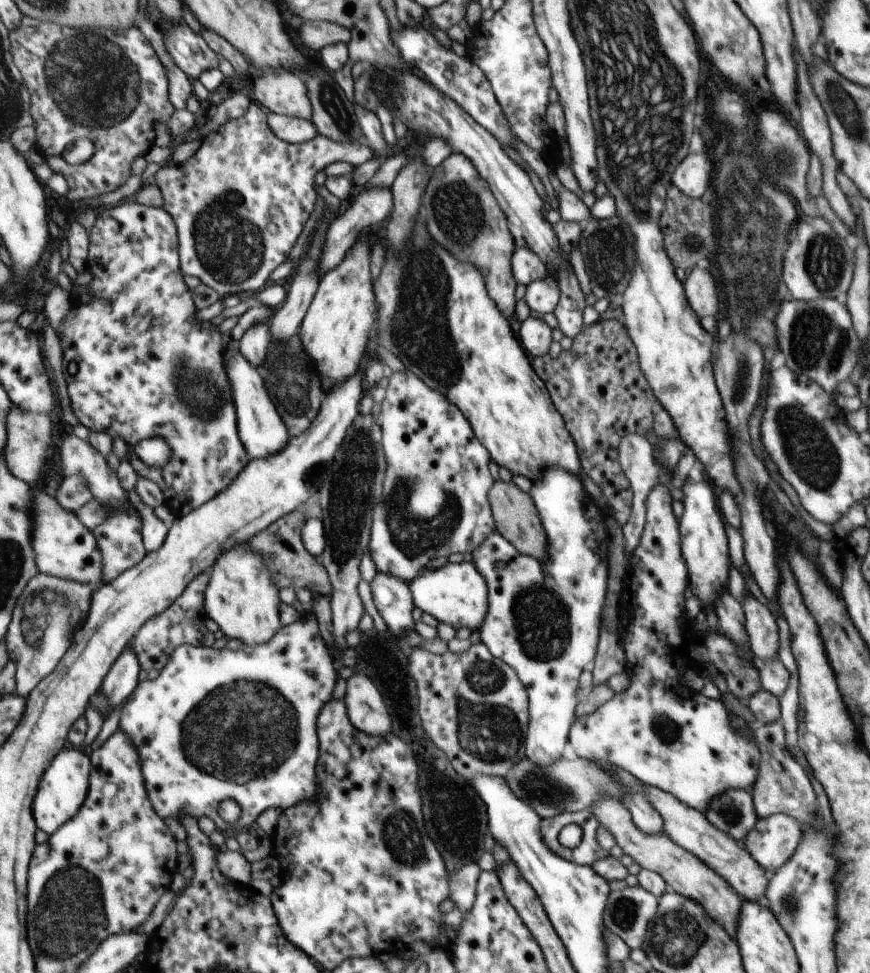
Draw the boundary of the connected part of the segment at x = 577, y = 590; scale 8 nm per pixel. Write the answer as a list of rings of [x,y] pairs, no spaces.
[[[547,466],[547,469],[541,470],[539,476],[535,480],[529,480],[530,490],[527,493],[534,502],[534,506],[538,510],[539,519],[542,522],[543,530],[546,532],[547,540],[547,558],[546,562],[539,562],[538,559],[531,558],[520,554],[506,539],[494,532],[487,534],[485,541],[476,550],[471,550],[469,562],[473,563],[479,574],[486,580],[486,588],[489,592],[487,599],[489,600],[489,609],[482,626],[477,630],[477,634],[481,643],[489,648],[490,654],[494,658],[502,659],[514,672],[519,674],[519,678],[523,678],[523,686],[527,686],[527,694],[531,694],[531,726],[527,726],[527,760],[534,762],[535,766],[551,766],[555,764],[561,757],[563,746],[569,740],[570,727],[573,725],[573,712],[575,712],[575,690],[577,690],[577,678],[581,674],[581,670],[585,668],[585,664],[589,664],[595,656],[595,644],[597,644],[597,630],[599,626],[599,612],[602,612],[603,596],[605,596],[605,586],[607,586],[607,530],[603,524],[601,514],[597,512],[597,508],[591,508],[592,498],[589,493],[583,490],[581,482],[570,471],[563,470],[561,466]]]

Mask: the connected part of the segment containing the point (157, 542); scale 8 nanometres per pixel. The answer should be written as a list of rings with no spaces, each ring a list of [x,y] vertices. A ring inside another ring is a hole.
[[[135,489],[127,491],[128,499],[134,500],[132,506],[142,518],[144,528],[142,529],[142,536],[146,544],[146,552],[157,552],[167,539],[169,533],[169,526],[155,514],[155,510],[151,506],[147,506],[141,499],[141,496]]]

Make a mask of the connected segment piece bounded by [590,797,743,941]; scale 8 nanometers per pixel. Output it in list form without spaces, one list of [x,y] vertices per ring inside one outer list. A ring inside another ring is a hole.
[[[604,797],[591,805],[590,810],[601,826],[605,826],[611,833],[623,854],[630,856],[634,862],[639,864],[641,869],[649,869],[659,874],[666,882],[668,889],[692,901],[697,901],[699,906],[707,913],[707,916],[712,918],[719,926],[722,926],[735,941],[738,916],[743,900],[726,879],[715,874],[715,871],[711,870],[698,856],[675,844],[667,834],[643,834],[635,826],[633,818],[619,800]]]

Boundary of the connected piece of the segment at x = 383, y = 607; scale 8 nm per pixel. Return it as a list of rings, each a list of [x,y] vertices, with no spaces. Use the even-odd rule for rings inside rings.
[[[376,572],[369,582],[371,598],[377,613],[392,636],[405,636],[414,626],[411,611],[414,609],[407,583],[391,576]]]

